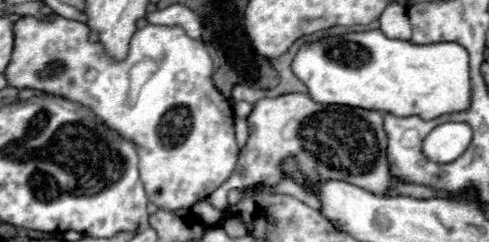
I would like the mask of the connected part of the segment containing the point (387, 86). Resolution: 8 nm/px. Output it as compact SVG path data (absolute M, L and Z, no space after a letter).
M382 30L350 32L344 36L324 38L310 46L302 46L292 62L292 70L306 84L310 98L320 104L342 104L364 110L380 110L394 116L420 116L422 120L462 112L468 110L472 104L468 52L456 42L412 44L404 40L392 40L384 36Z

